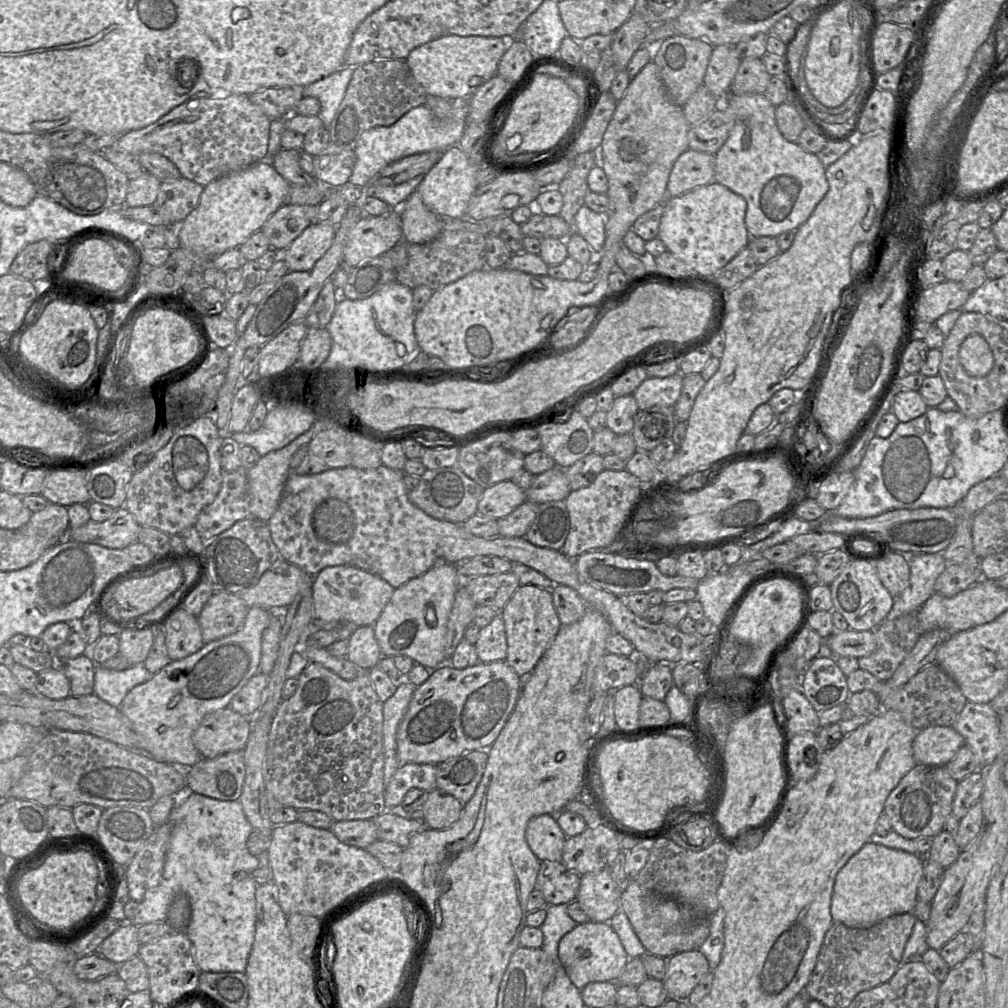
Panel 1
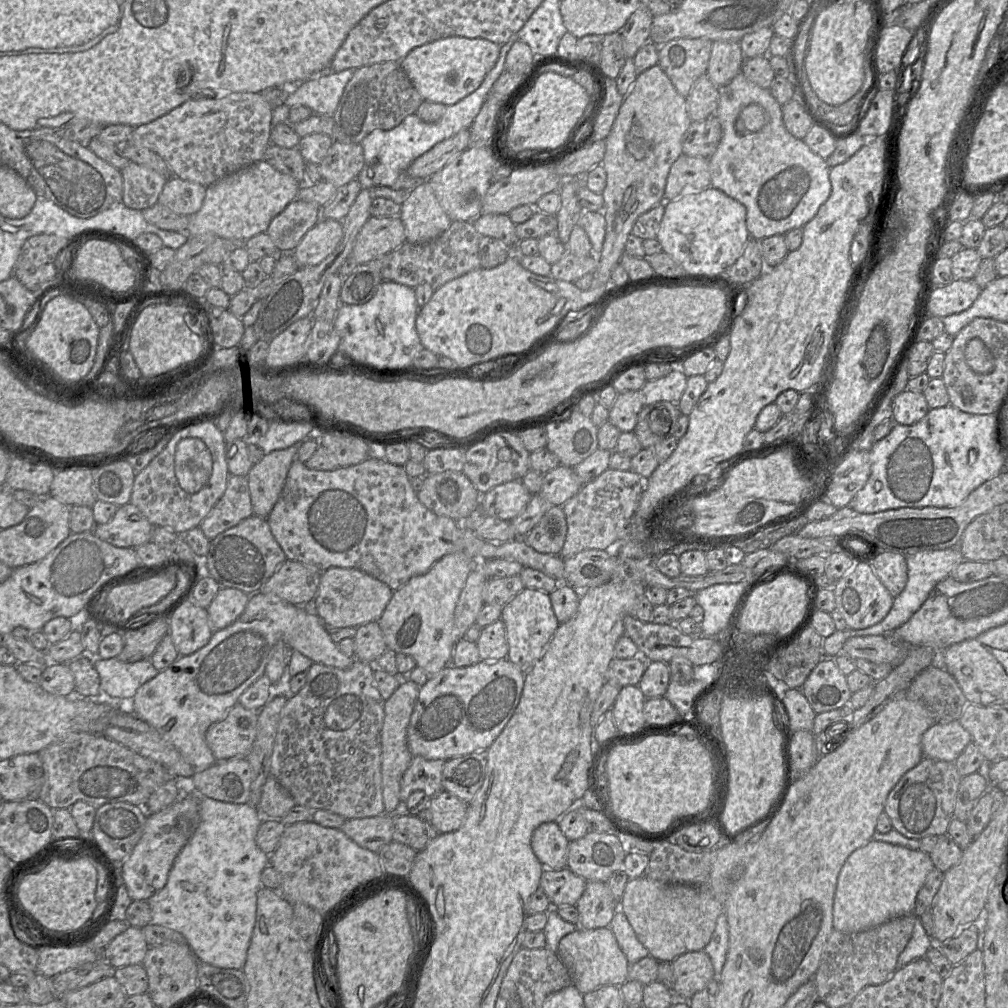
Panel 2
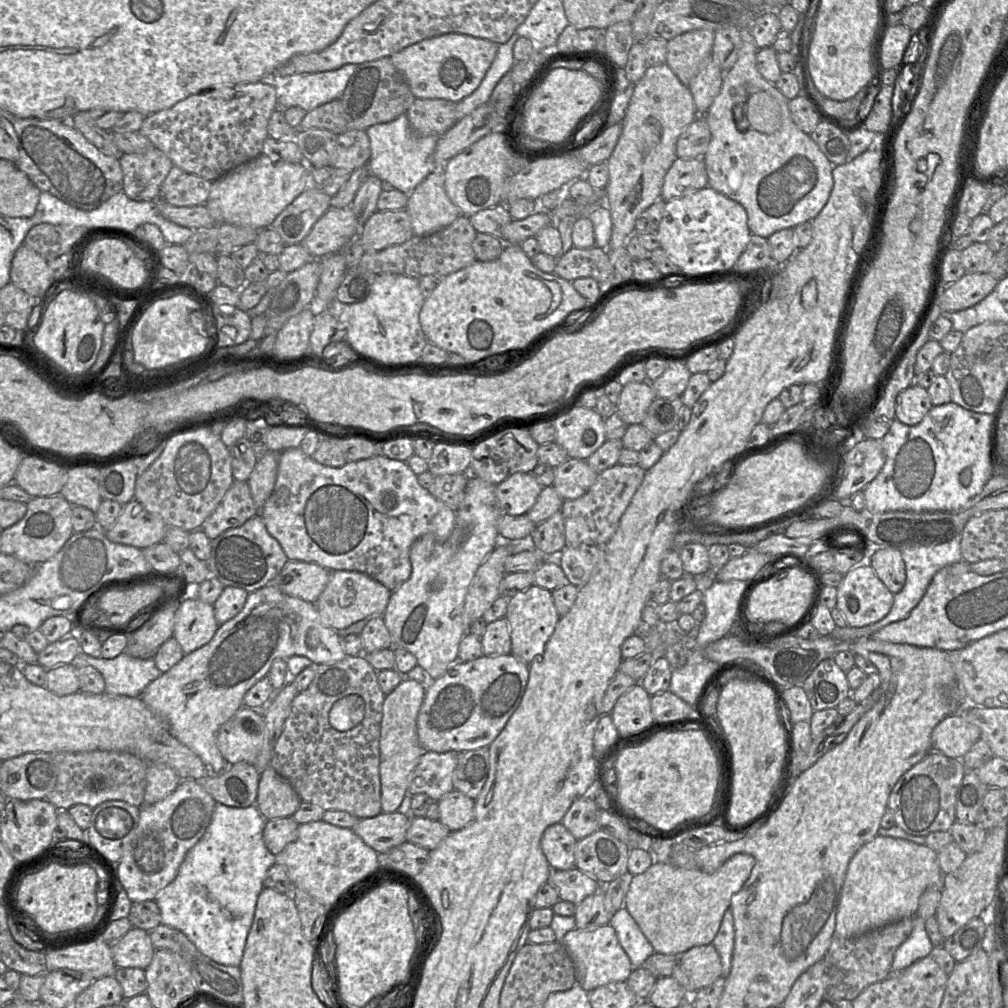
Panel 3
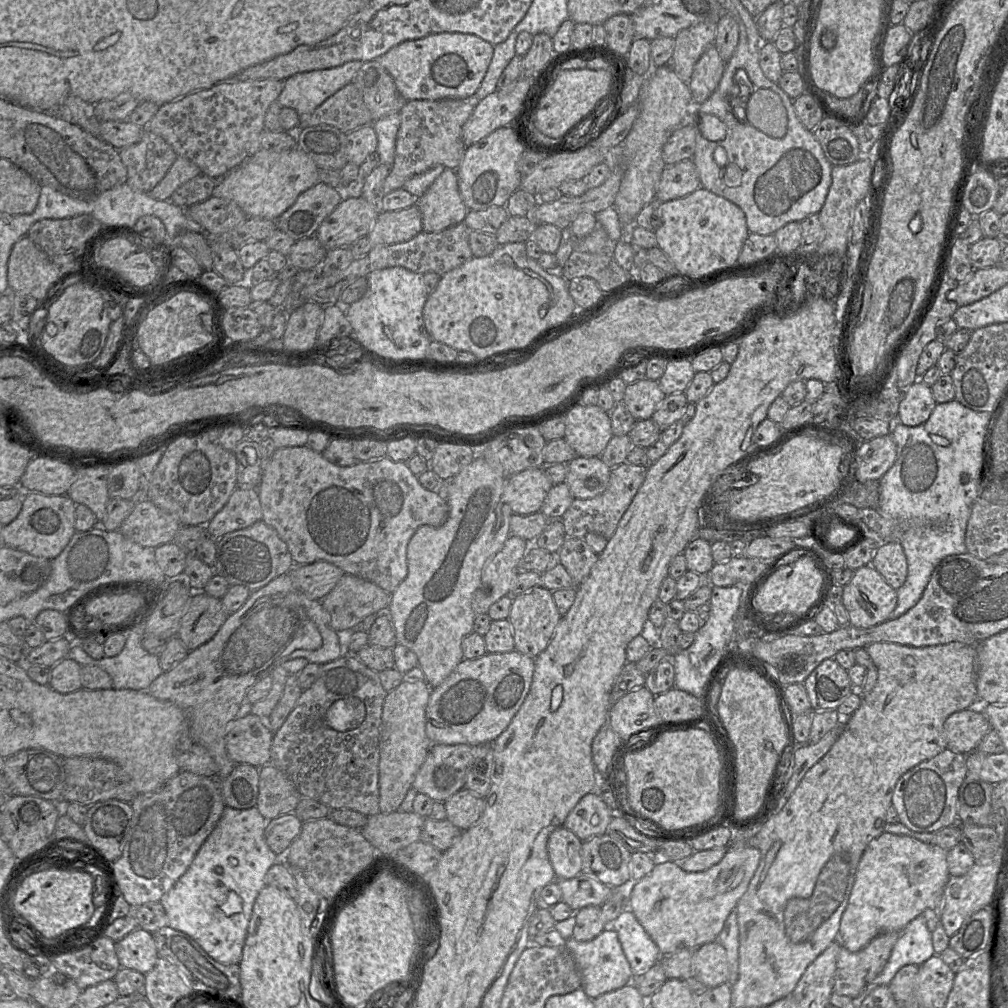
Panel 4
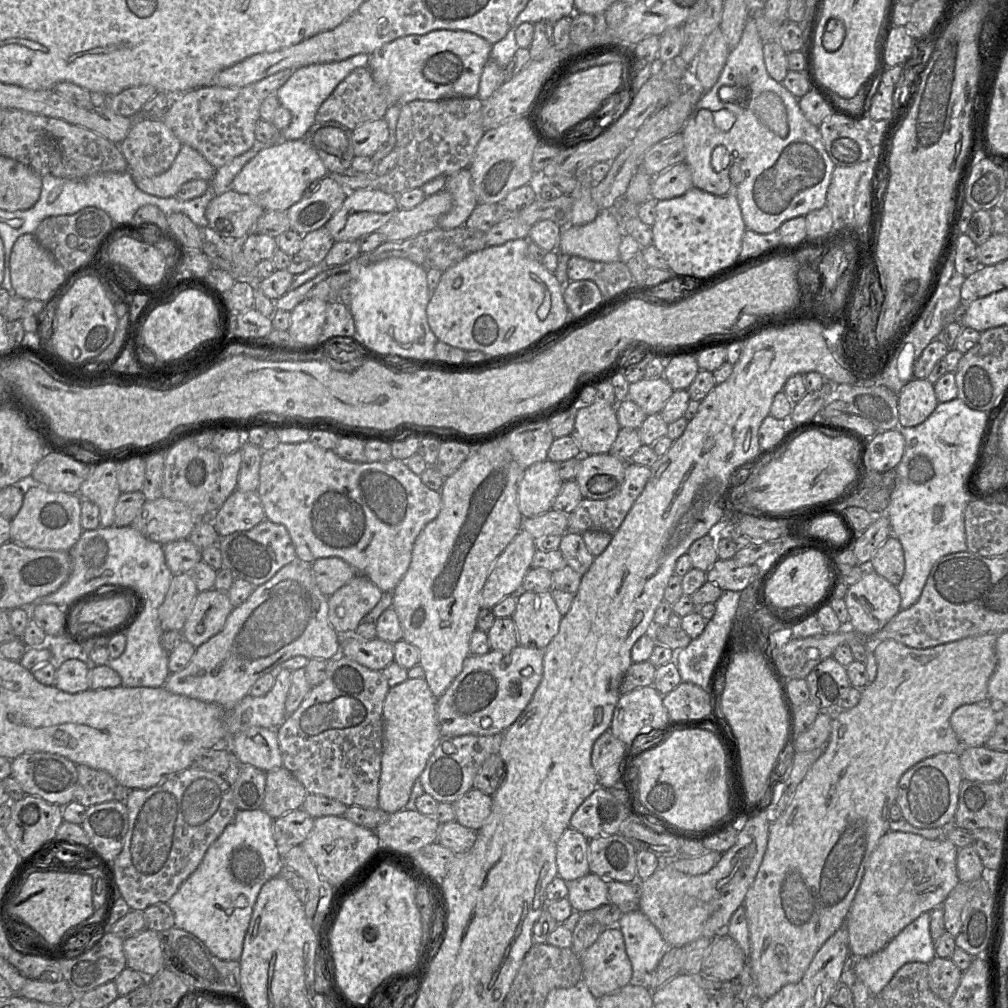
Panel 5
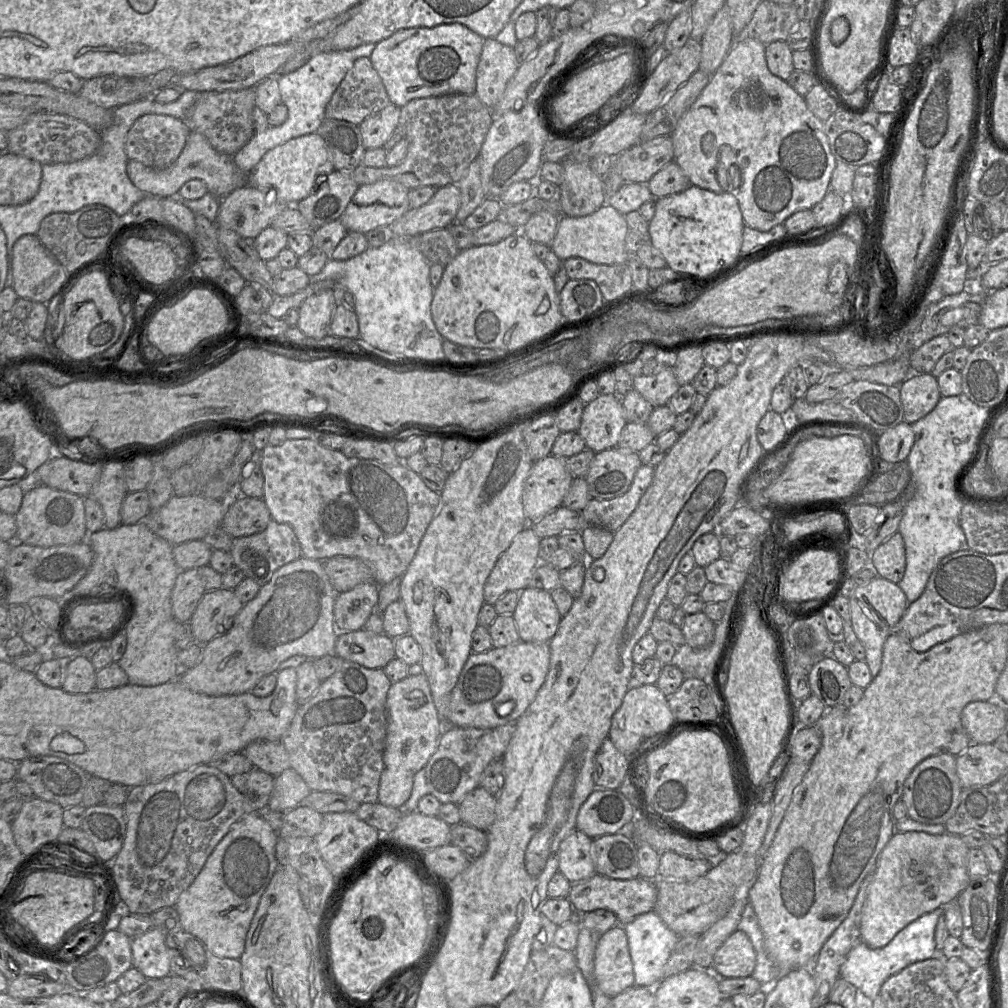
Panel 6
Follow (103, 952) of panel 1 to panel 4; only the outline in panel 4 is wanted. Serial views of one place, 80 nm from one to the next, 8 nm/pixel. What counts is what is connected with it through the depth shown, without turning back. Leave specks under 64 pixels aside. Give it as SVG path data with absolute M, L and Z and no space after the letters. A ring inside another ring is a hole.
M137 928L116 942L116 954L121 967L142 974L149 973L159 959L153 933L142 928Z

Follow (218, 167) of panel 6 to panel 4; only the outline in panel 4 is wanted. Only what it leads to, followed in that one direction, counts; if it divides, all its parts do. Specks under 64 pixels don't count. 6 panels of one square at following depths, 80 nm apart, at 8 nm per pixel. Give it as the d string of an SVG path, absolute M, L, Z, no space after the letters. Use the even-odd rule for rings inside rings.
M177 156L163 179L147 194L159 201L169 200L182 184L202 174L201 169L186 157Z

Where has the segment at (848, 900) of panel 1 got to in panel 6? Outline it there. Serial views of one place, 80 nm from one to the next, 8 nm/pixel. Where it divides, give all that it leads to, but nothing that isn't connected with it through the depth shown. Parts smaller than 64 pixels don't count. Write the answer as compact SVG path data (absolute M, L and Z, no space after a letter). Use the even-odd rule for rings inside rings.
M895 832L877 858L873 879L867 889L860 922L860 941L872 949L882 948L911 922L955 901L971 883L967 870L968 851L961 835Z

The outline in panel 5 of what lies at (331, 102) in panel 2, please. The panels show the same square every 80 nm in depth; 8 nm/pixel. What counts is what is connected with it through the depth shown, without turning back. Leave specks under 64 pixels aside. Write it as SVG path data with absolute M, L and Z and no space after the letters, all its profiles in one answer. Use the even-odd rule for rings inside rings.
M358 54L338 62L312 64L296 69L277 91L280 105L289 109L292 114L288 127L280 131L281 141L302 139L316 122L315 116L321 104L354 69L368 66L370 58L371 55Z

